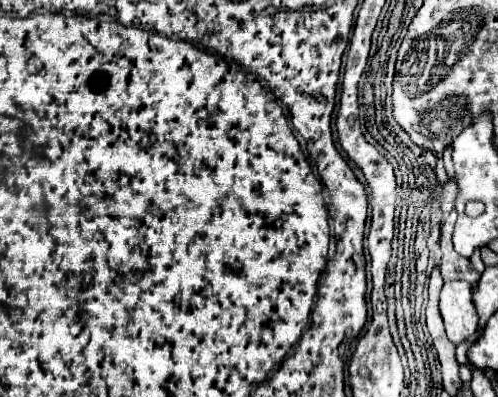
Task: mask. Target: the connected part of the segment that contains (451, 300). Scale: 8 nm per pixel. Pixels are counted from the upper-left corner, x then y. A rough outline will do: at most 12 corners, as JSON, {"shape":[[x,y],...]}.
{"shape":[[467,281],[441,289],[441,317],[453,345],[477,329]]}

